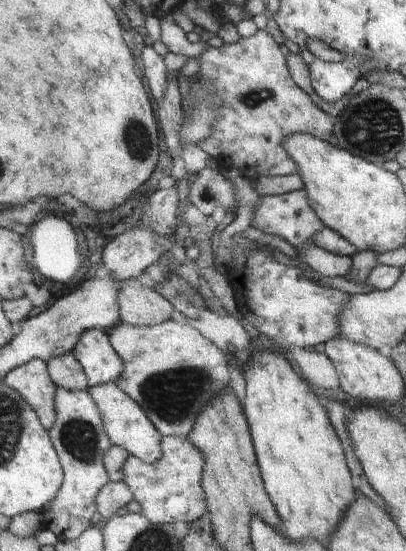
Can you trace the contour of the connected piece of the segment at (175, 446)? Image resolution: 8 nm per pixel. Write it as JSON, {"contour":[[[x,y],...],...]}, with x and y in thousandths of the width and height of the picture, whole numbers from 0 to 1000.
{"contour":[[[404,791],[397,793],[397,817],[401,819],[394,835],[377,842],[357,842],[345,831],[318,826],[305,835],[300,849],[300,871],[320,887],[330,907],[347,918],[347,933],[377,951],[429,953],[431,947],[475,947],[495,940],[512,926],[510,898],[502,895],[495,878],[495,866],[502,857],[502,826],[461,795]]]}

